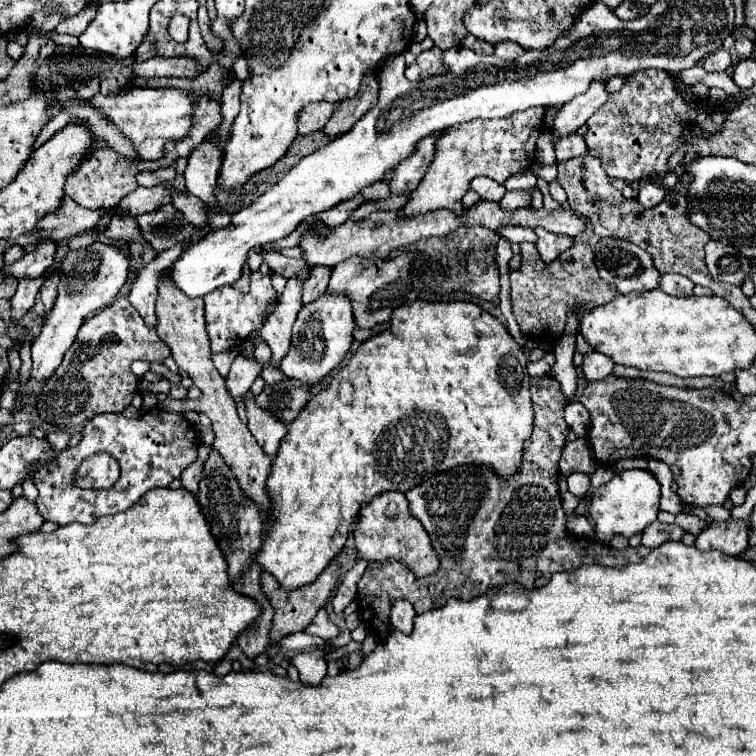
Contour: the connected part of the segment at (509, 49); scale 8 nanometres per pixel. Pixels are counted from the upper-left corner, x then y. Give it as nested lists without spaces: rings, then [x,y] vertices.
[[[498,43],[494,55],[498,55],[500,59],[516,59],[524,55],[524,49],[518,47],[518,43]]]

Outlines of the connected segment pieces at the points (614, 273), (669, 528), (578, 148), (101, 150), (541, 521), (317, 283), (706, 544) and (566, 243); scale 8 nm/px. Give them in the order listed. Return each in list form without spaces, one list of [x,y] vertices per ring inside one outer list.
[[[606,237],[606,239],[600,239],[592,245],[592,251],[594,251],[594,263],[598,267],[598,273],[604,281],[616,285],[616,289],[620,293],[632,293],[632,291],[650,291],[650,289],[656,289],[658,287],[658,279],[660,279],[660,273],[654,271],[654,265],[652,265],[652,259],[650,255],[636,247],[634,243],[630,241],[622,241],[622,239],[614,239],[614,237]]]
[[[654,521],[654,523],[650,523],[650,525],[644,529],[644,533],[642,533],[642,545],[648,547],[648,549],[656,549],[656,547],[660,547],[662,543],[666,543],[668,539],[670,539],[670,541],[680,541],[682,535],[684,535],[684,531],[682,531],[676,523],[664,525],[664,523],[660,523],[660,521]]]
[[[580,133],[564,135],[556,141],[556,161],[566,161],[570,157],[578,157],[578,155],[586,155],[586,153],[588,153],[588,147]]]
[[[98,147],[96,157],[90,157],[86,163],[82,163],[80,173],[76,177],[70,177],[70,183],[66,183],[66,193],[82,207],[98,209],[98,207],[114,207],[124,195],[138,189],[136,183],[136,165],[110,147]]]
[[[550,375],[530,377],[530,393],[532,393],[532,409],[534,409],[534,431],[532,437],[524,445],[522,467],[510,477],[500,477],[490,467],[482,465],[466,465],[462,467],[462,475],[454,481],[444,481],[444,477],[436,475],[416,485],[408,493],[410,511],[428,531],[432,545],[438,549],[440,569],[436,574],[417,578],[410,569],[394,559],[386,559],[384,563],[370,563],[362,579],[358,581],[358,607],[368,633],[372,633],[378,641],[390,635],[390,607],[398,599],[406,599],[414,605],[416,613],[424,613],[430,609],[442,607],[448,599],[470,601],[484,595],[490,587],[518,583],[524,589],[534,589],[534,571],[536,559],[546,547],[546,543],[566,537],[566,517],[560,505],[558,493],[558,459],[566,445],[566,435],[570,427],[564,421],[566,399],[560,393],[560,385]]]
[[[324,265],[312,267],[310,277],[308,277],[306,283],[304,283],[304,295],[302,295],[304,305],[306,305],[308,301],[312,301],[314,297],[318,297],[320,293],[326,291],[328,281],[330,281],[330,273],[332,273],[332,267],[324,267]]]
[[[728,519],[728,521],[714,521],[708,529],[704,529],[696,537],[696,549],[700,551],[712,551],[718,549],[726,555],[738,557],[748,549],[748,527],[750,521],[742,519]]]
[[[536,229],[536,235],[538,235],[538,241],[536,241],[536,249],[542,257],[544,263],[552,263],[560,253],[568,251],[574,243],[574,239],[570,237],[564,237],[564,235],[554,235],[546,229]]]

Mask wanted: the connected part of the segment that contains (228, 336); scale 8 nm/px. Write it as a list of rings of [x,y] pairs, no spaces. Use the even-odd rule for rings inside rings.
[[[252,273],[250,281],[250,293],[240,293],[234,287],[220,287],[210,291],[204,297],[206,303],[206,323],[208,323],[208,333],[210,333],[210,349],[212,353],[220,351],[230,351],[242,345],[248,335],[258,329],[264,323],[266,309],[278,301],[278,293],[272,287],[272,279],[262,275],[262,273]]]

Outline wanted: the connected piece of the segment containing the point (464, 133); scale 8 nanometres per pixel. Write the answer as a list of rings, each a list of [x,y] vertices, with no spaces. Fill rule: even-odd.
[[[530,107],[530,113],[514,113],[514,117],[504,119],[474,119],[442,131],[436,141],[434,161],[418,189],[410,195],[408,205],[402,209],[404,215],[424,215],[434,209],[452,209],[460,215],[462,195],[470,189],[474,177],[486,175],[504,185],[510,175],[528,169],[534,161],[536,139],[542,133],[542,115],[542,107]]]

